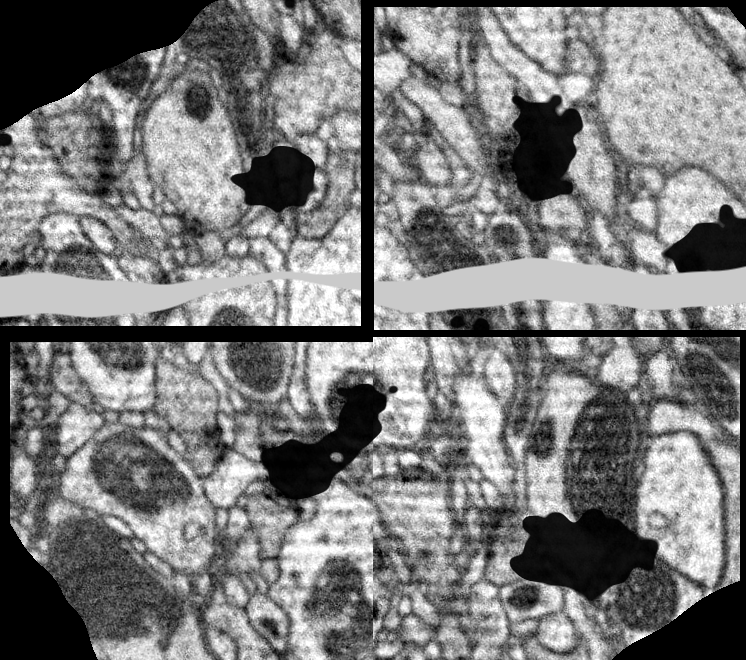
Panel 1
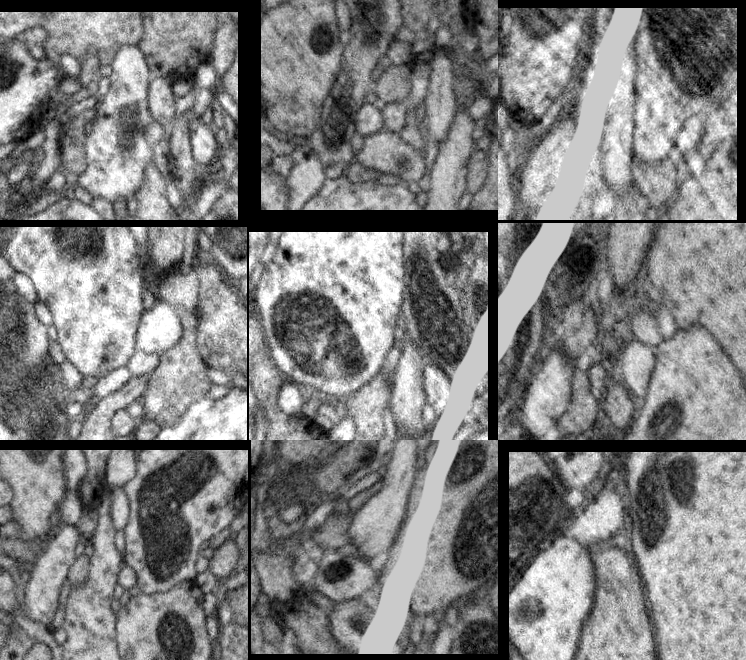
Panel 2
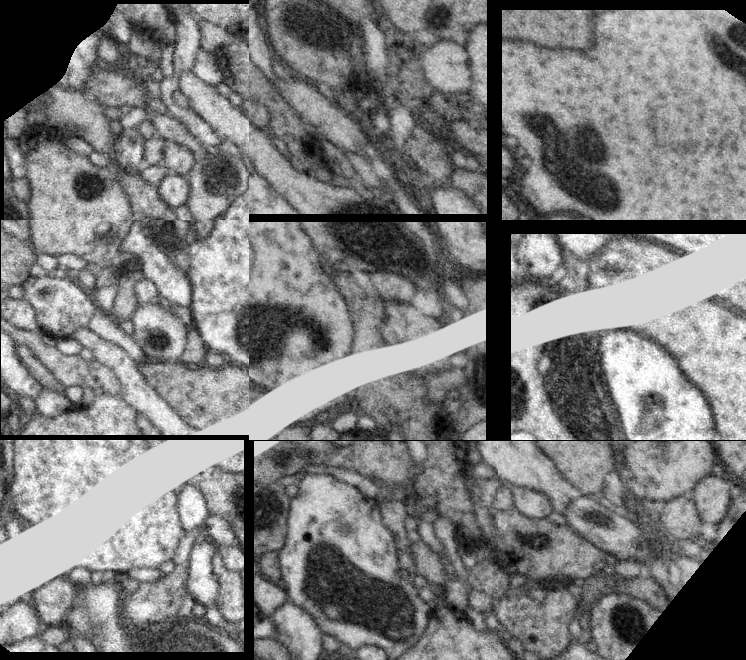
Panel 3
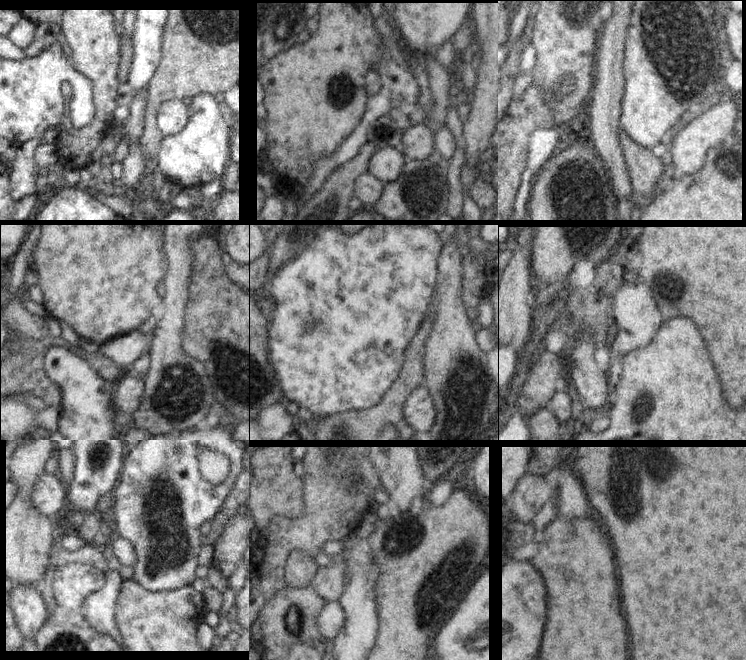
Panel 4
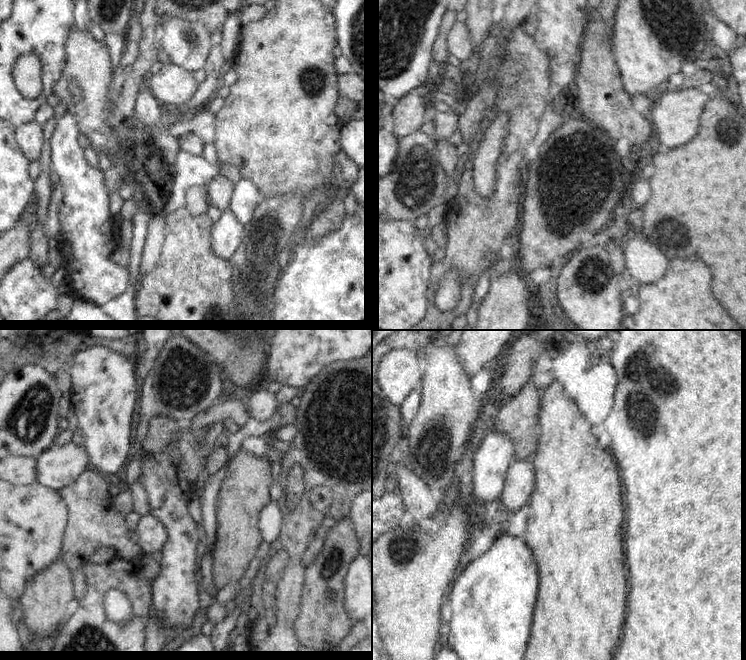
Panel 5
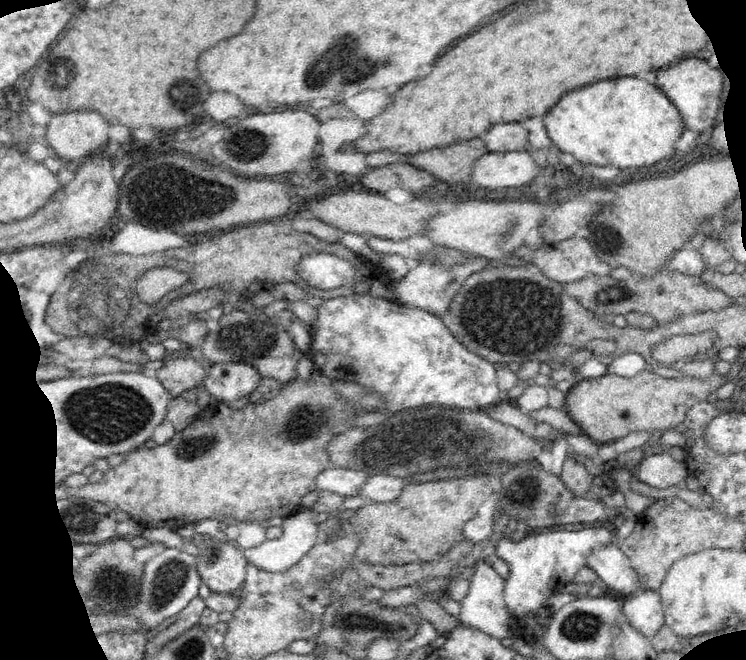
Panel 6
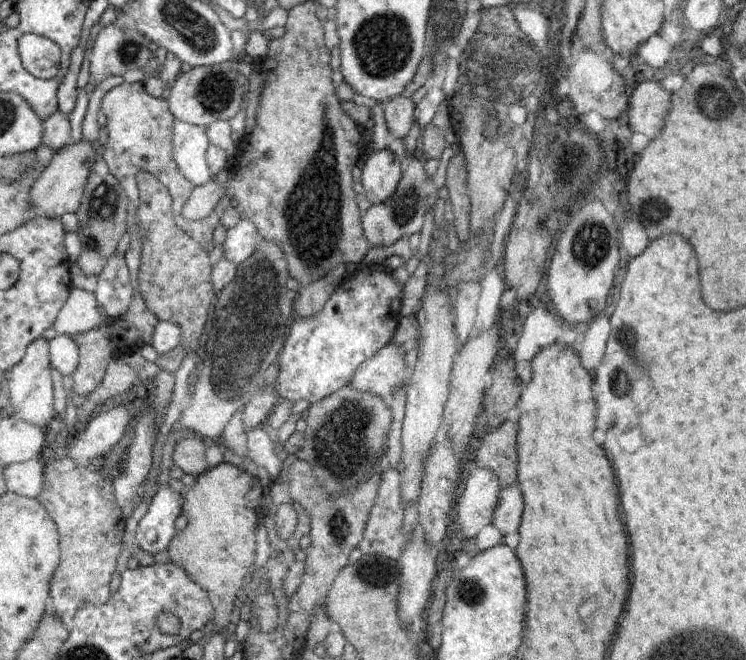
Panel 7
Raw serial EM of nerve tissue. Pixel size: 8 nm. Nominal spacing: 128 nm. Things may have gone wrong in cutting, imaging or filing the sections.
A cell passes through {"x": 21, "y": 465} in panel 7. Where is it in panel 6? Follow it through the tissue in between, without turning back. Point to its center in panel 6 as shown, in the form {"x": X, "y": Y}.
{"x": 646, "y": 610}

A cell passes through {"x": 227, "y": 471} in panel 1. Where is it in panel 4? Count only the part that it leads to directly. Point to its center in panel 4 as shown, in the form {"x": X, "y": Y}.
{"x": 125, "y": 352}

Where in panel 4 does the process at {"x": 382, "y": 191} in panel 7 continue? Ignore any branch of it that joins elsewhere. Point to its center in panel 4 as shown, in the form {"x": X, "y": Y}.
{"x": 387, "y": 164}

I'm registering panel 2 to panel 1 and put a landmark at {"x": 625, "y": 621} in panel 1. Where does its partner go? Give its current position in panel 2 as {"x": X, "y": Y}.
{"x": 449, "y": 646}

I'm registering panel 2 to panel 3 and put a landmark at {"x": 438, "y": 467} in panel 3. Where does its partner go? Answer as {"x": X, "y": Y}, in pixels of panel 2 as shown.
{"x": 316, "y": 485}

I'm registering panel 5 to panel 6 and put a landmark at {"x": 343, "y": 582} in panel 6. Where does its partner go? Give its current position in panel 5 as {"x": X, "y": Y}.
{"x": 137, "y": 195}

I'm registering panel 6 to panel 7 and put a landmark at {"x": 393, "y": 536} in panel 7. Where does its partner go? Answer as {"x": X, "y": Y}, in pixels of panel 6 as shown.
{"x": 581, "y": 245}

